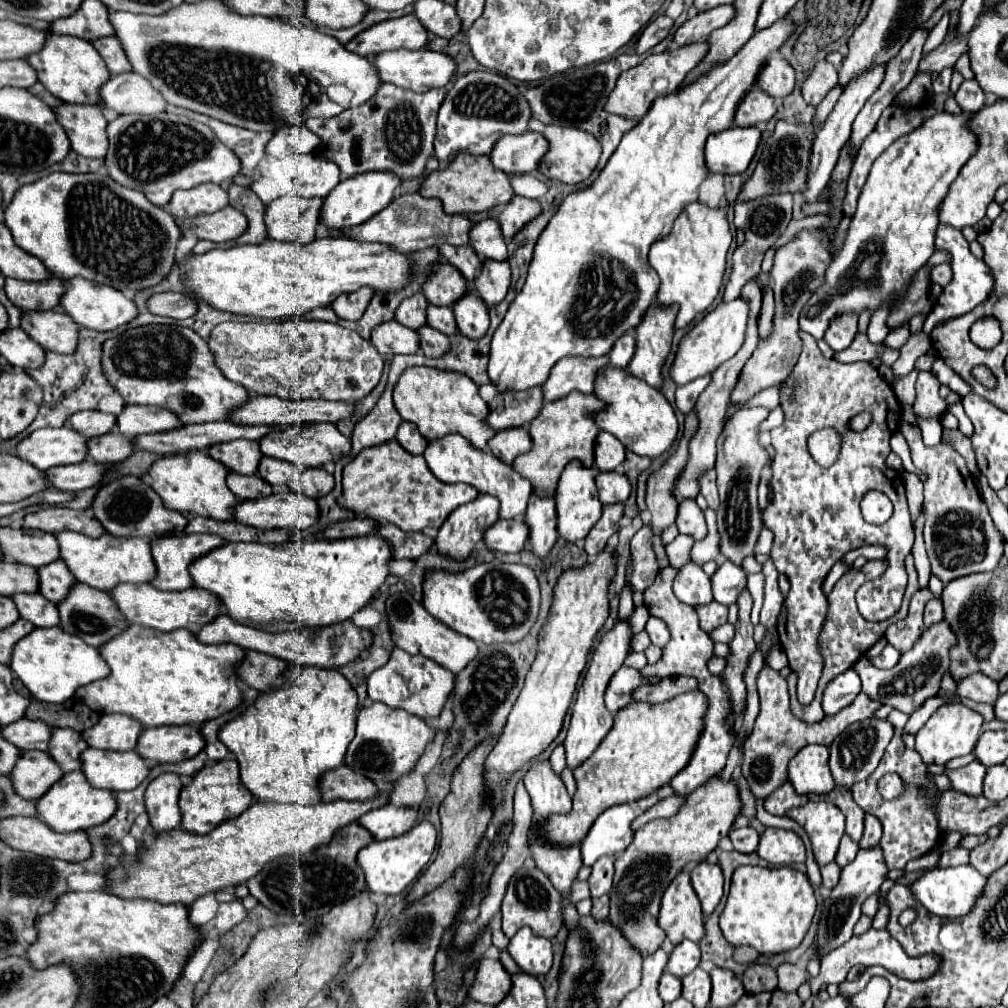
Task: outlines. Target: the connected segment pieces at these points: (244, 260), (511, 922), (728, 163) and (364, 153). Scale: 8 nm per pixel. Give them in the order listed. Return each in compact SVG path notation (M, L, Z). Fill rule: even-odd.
M328 236L322 240L314 240L306 246L266 240L258 246L234 246L228 250L216 248L200 256L188 256L188 270L184 276L186 276L186 286L198 298L206 300L210 306L218 310L274 320L286 316L304 316L314 308L330 306L334 298L338 298L340 294L350 294L362 286L372 288L374 294L396 294L408 286L410 274L412 274L412 260L394 246L358 242L348 236Z
M536 866L520 868L508 882L506 896L502 900L502 932L512 938L522 926L530 926L534 934L552 938L562 928L562 910L560 910L560 893L546 874L542 874Z
M758 126L730 128L716 132L706 142L706 164L712 172L740 174L748 168L760 144L762 130Z
M382 84L374 98L360 108L350 108L336 118L310 118L308 130L322 140L314 150L320 158L328 158L338 164L342 180L368 170L388 170L402 182L420 178L428 158L432 156L432 142L436 134L436 114L446 96L446 88L434 88L424 94L398 88L394 84Z

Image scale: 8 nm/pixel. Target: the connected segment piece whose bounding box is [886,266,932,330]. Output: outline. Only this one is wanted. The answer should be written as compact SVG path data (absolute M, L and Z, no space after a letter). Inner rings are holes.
M924 266L916 274L916 278L914 278L912 286L908 288L904 300L890 312L890 316L886 320L888 330L894 330L898 326L908 324L910 318L916 316L916 314L926 316L930 312L930 306L932 306L932 300L930 300L930 286L932 286L930 270L932 270L932 266Z

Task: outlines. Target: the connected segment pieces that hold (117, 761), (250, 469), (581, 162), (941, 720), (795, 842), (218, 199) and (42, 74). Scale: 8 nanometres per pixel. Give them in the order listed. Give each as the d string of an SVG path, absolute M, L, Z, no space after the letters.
M88 748L82 754L82 772L94 788L112 792L134 790L150 772L148 762L134 750L110 752Z
M234 440L222 446L212 446L208 454L220 464L224 464L228 470L242 476L256 474L262 458L258 442L252 442L252 440Z
M546 126L544 136L550 142L550 150L542 158L538 170L546 178L560 180L564 184L580 184L592 174L592 170L596 168L596 164L600 160L602 148L600 148L600 142L590 132L584 132L578 128L566 128L566 126Z
M946 704L942 708L938 708L930 720L916 732L916 752L922 756L924 764L946 764L952 758L958 756L966 756L974 750L980 732L982 732L982 722L984 718L966 708L964 704Z
M766 828L760 836L758 844L758 856L774 866L786 866L786 864L798 864L806 860L806 848L802 838L784 828Z
M200 184L192 190L176 190L170 200L170 212L180 220L212 214L224 206L228 206L228 194L218 184Z
M50 34L46 46L26 60L36 68L38 80L52 96L68 104L102 104L100 88L110 80L110 72L90 42L74 36Z

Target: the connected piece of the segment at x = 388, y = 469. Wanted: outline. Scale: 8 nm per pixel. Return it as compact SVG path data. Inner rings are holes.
M396 440L362 450L344 466L342 496L338 504L354 514L388 522L404 532L422 532L424 528L440 528L444 520L462 504L474 502L478 490L466 484L444 484L426 466L424 456L408 454Z

